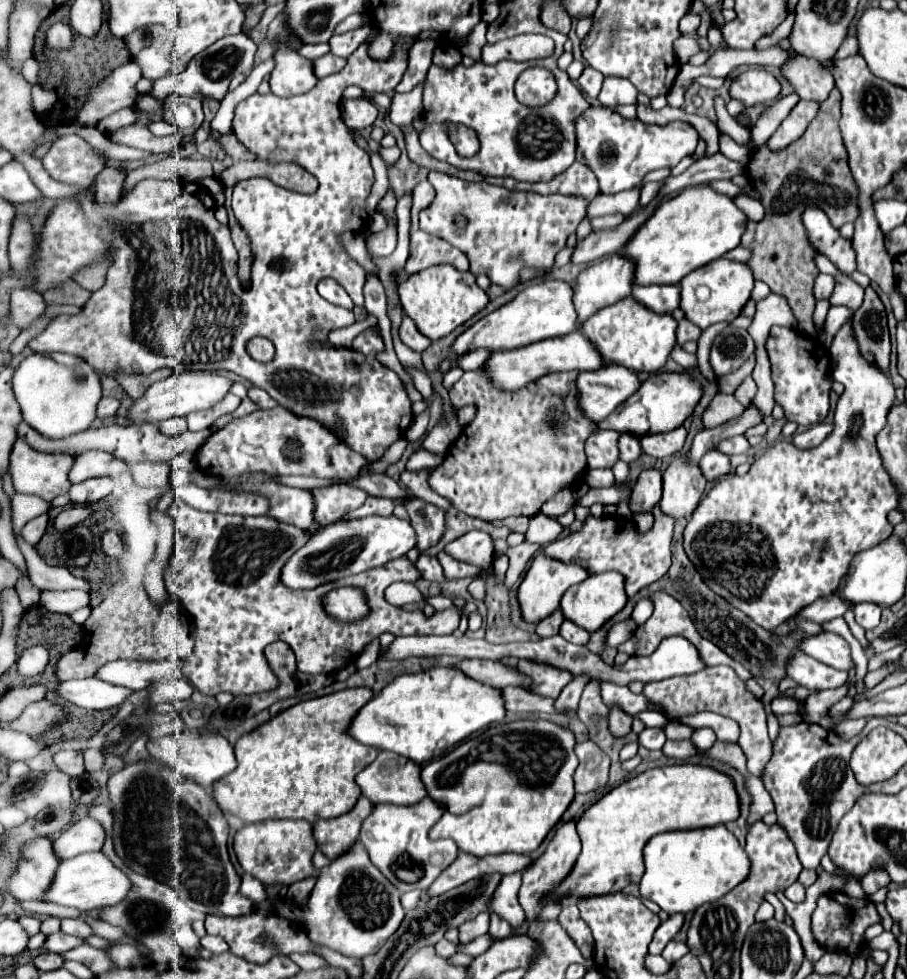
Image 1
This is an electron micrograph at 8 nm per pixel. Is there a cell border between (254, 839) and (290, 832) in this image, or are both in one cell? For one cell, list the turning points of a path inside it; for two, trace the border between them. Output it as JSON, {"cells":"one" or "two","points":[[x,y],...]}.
{"cells":"one","points":[[259,836],[278,841]]}

